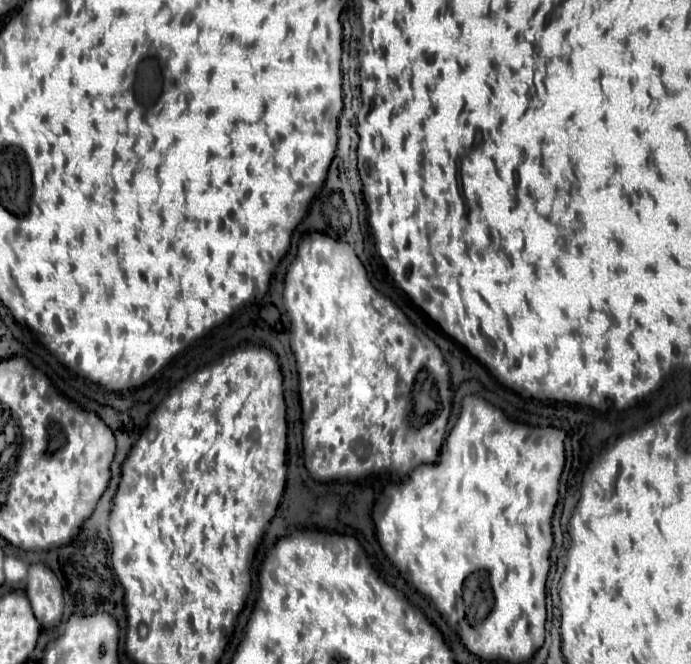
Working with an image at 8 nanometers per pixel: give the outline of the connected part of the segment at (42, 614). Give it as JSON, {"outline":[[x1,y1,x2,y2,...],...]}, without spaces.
{"outline":[[46,564,28,566,26,596,38,622,44,628,52,628,62,620,64,612,64,592,56,574]]}

